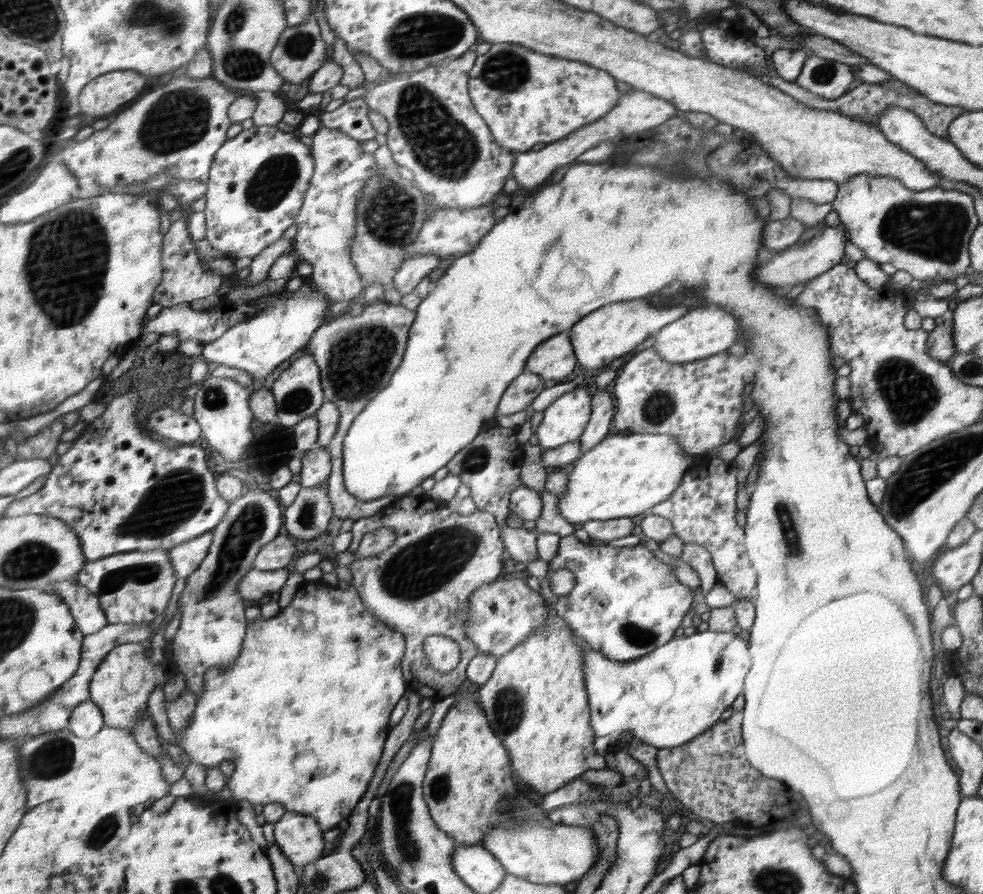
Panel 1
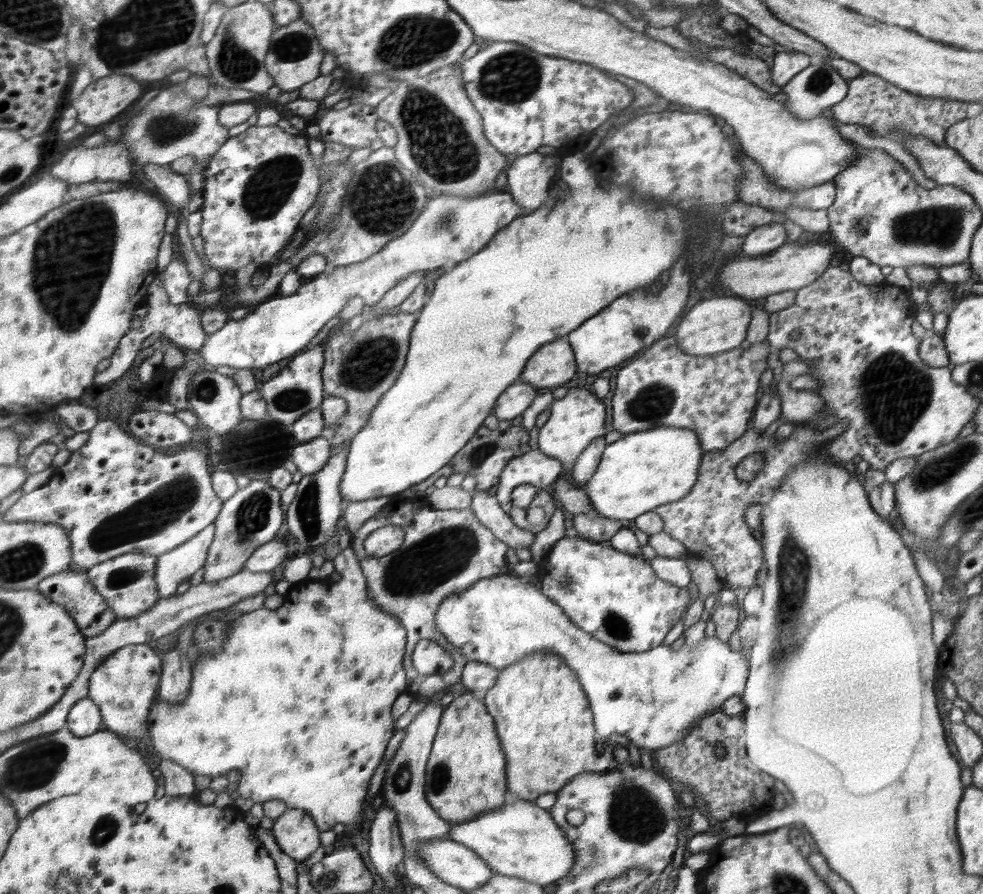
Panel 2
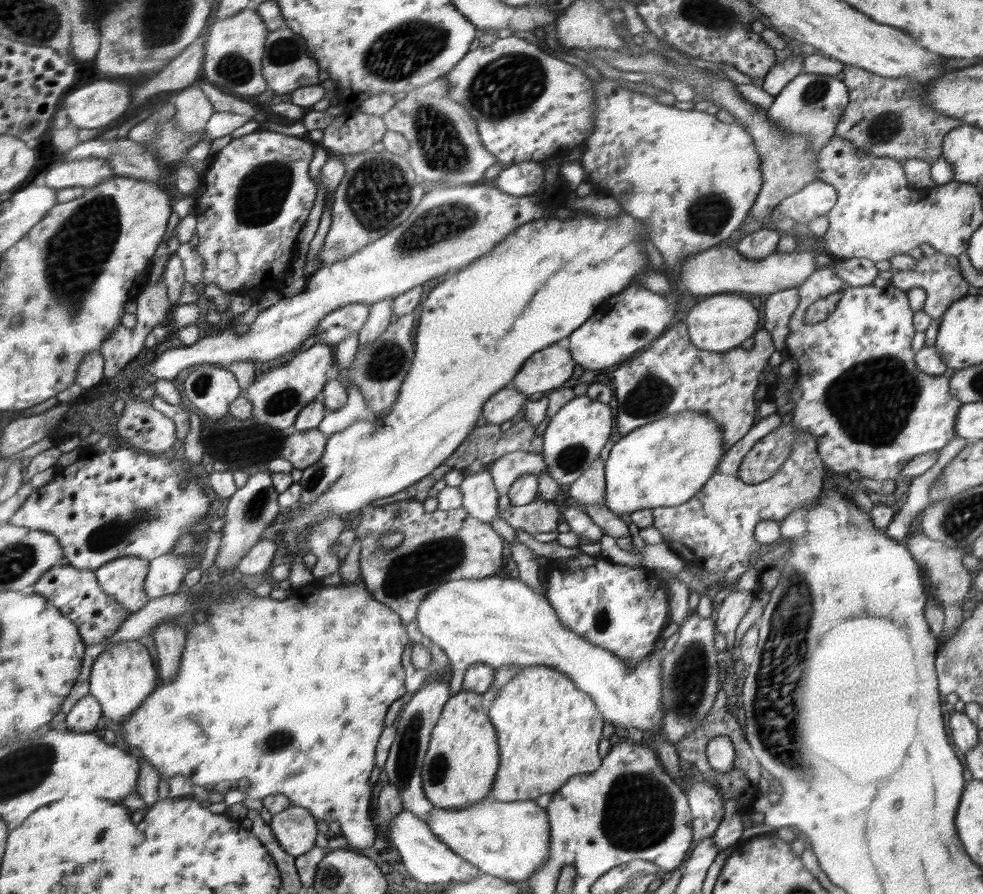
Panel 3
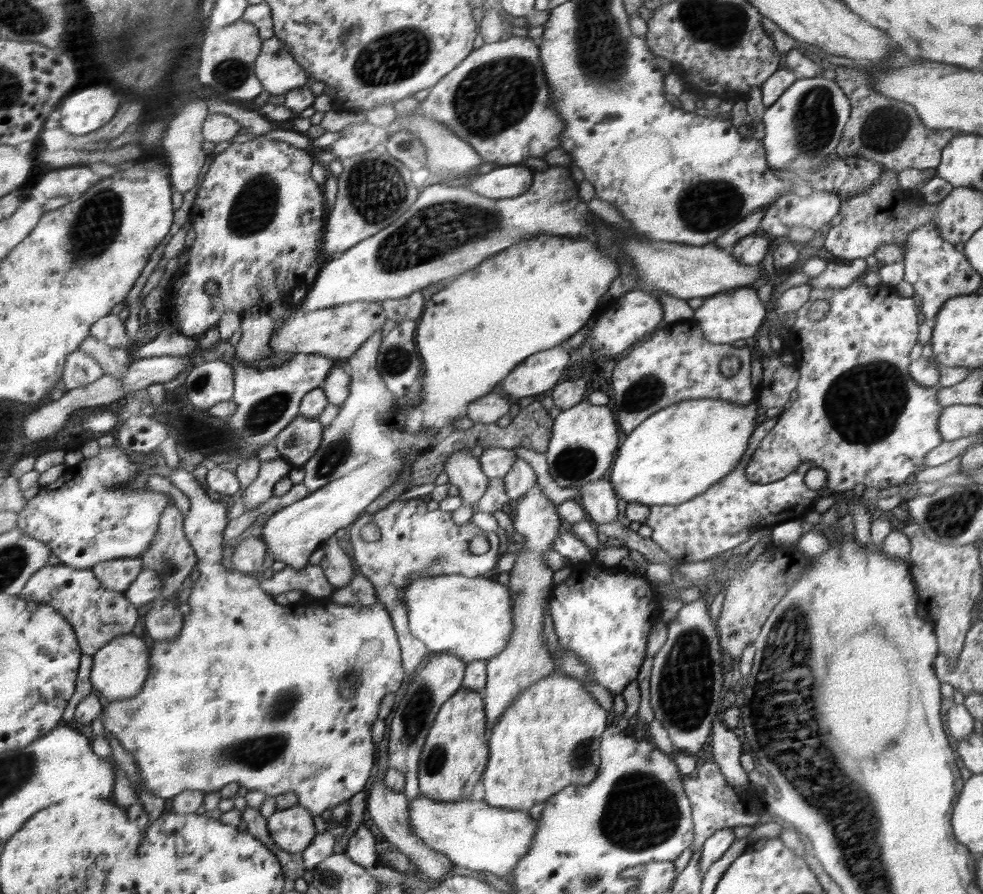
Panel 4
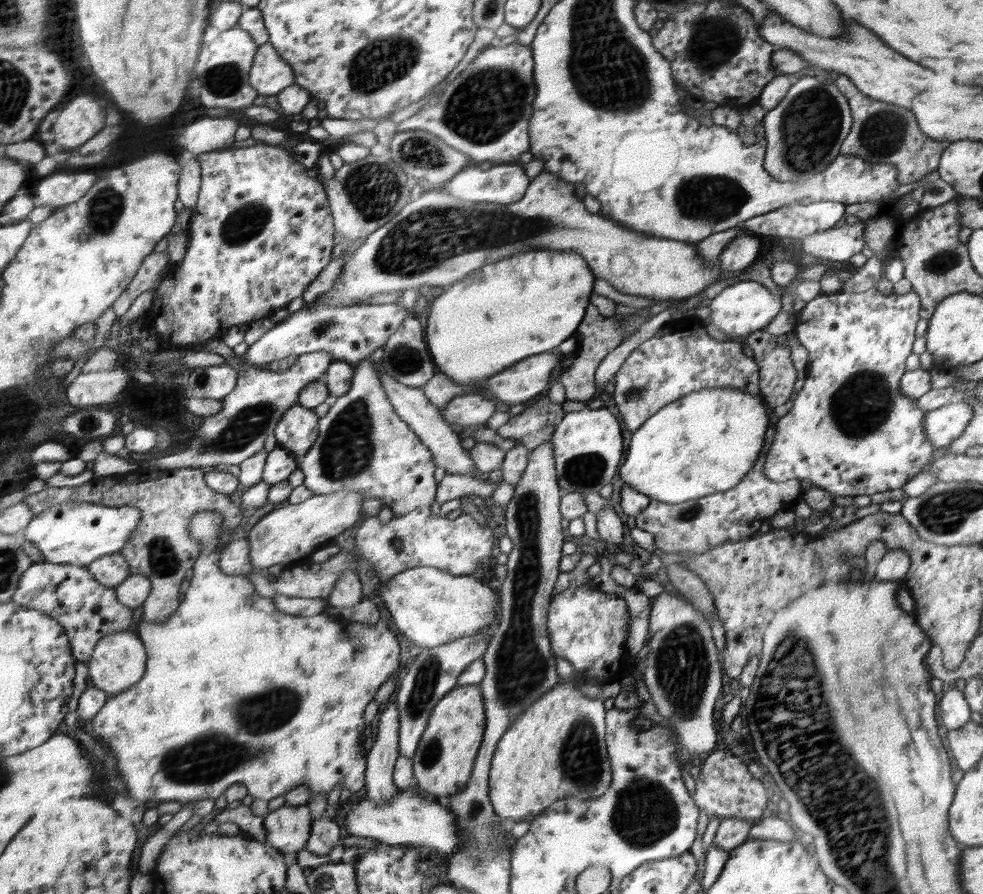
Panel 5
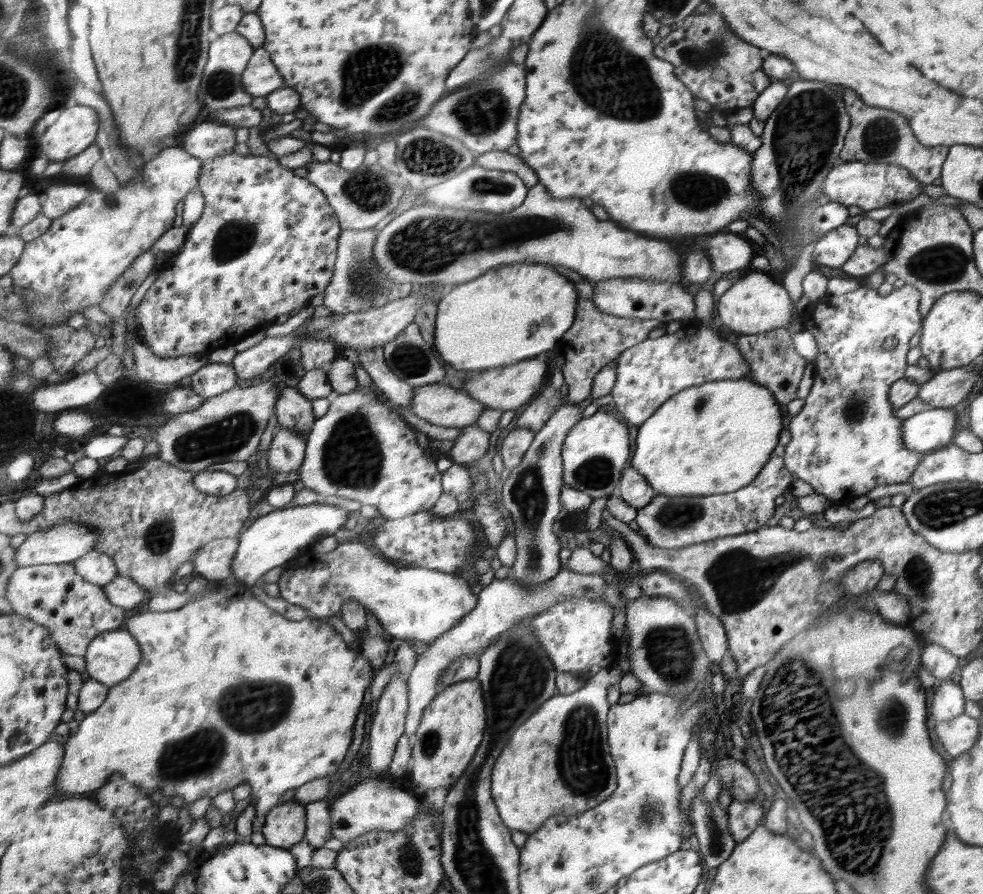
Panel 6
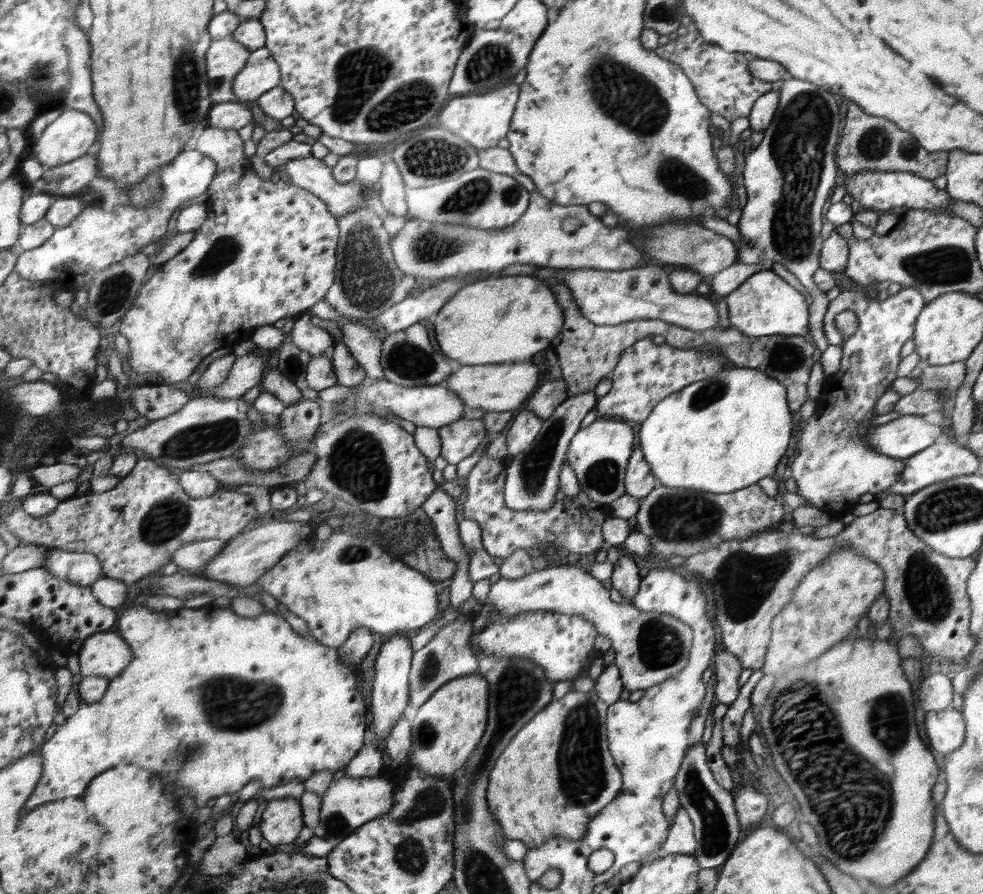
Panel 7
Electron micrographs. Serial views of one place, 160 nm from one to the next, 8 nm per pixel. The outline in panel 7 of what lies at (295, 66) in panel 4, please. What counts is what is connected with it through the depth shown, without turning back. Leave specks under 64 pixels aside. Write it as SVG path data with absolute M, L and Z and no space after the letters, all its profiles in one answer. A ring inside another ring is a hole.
M265 46L251 51L246 66L236 74L232 93L242 104L256 101L281 81L280 64Z

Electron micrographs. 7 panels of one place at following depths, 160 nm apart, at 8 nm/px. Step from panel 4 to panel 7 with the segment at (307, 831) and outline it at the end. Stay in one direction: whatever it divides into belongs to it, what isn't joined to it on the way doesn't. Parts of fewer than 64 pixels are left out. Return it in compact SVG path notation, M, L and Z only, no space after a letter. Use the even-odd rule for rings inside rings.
M294 797L269 801L259 823L264 840L278 849L292 844L304 826L300 799Z

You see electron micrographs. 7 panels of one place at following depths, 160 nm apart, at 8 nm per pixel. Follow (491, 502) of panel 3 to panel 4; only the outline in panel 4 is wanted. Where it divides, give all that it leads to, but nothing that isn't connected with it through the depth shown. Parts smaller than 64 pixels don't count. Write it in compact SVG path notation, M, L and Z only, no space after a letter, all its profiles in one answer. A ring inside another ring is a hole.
M468 451L453 452L443 471L458 487L462 506L474 506L488 488L489 478L482 472L479 459Z

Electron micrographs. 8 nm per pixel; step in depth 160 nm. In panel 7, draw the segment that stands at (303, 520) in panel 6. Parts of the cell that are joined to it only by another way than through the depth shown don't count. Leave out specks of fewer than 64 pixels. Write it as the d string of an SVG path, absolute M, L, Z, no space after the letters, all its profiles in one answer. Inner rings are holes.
M282 517L281 519L269 521L269 518L263 518L262 525L227 541L224 550L199 574L203 573L206 579L212 581L220 581L221 583L242 588L248 587L273 569L310 532L312 532L312 528L310 528L308 521L282 521Z

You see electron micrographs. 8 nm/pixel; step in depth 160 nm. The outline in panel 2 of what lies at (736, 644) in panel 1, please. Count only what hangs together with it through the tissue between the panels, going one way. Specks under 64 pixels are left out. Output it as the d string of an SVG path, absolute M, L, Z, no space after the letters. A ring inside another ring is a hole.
M502 574L482 579L478 586L470 586L470 590L450 595L441 603L442 610L438 610L438 632L444 634L446 640L469 661L480 661L500 671L535 652L559 654L576 671L589 697L597 733L603 738L614 732L624 734L637 747L645 749L657 751L681 741L706 713L722 707L730 696L740 696L745 690L746 676L749 676L748 664L742 652L732 652L730 645L716 636L706 638L697 646L683 645L676 651L665 644L645 653L623 653L616 650L577 627L549 595L520 577Z

